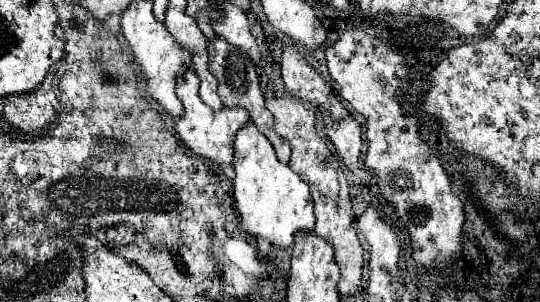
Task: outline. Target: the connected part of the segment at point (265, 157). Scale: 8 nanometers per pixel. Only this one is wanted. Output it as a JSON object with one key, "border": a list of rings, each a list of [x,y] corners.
{"border":[[[251,121],[245,123],[245,127],[237,133],[233,167],[235,207],[241,215],[241,227],[247,235],[267,239],[279,249],[291,249],[295,233],[313,231],[315,215],[309,185],[289,165],[283,165],[277,159],[267,137],[253,127]]]}

